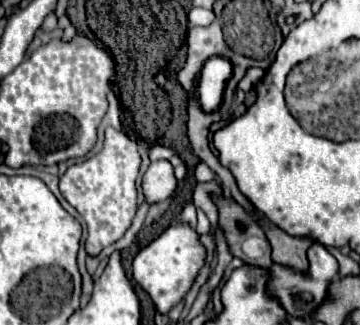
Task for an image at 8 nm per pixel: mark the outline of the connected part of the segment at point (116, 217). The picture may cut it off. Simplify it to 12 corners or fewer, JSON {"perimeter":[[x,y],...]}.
{"perimeter":[[107,128],[103,150],[71,166],[63,198],[99,256],[137,212],[139,144]]}

